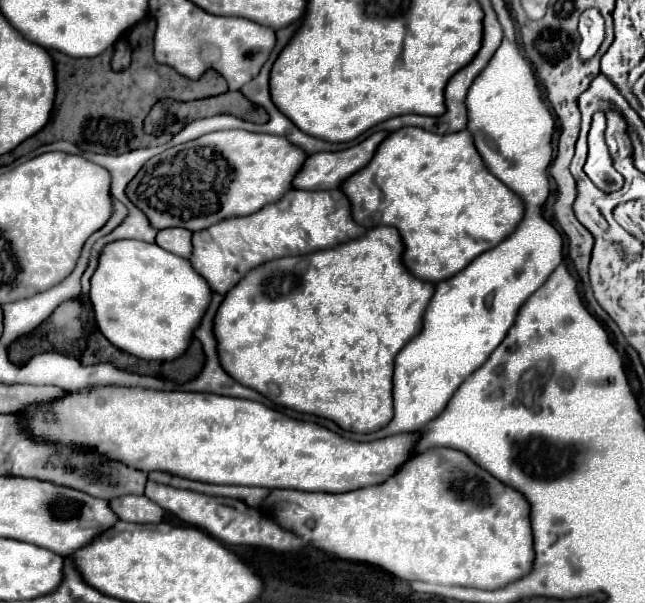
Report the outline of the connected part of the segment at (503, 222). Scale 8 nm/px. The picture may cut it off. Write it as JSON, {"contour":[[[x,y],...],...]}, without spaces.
{"contour":[[[401,127],[391,131],[377,147],[373,159],[361,171],[353,173],[341,183],[353,211],[355,223],[363,227],[389,225],[395,227],[403,241],[403,265],[417,279],[439,283],[457,275],[477,255],[489,251],[515,231],[517,221],[523,219],[523,201],[495,175],[489,173],[473,139],[467,131],[449,135],[429,133],[421,127]]]}

